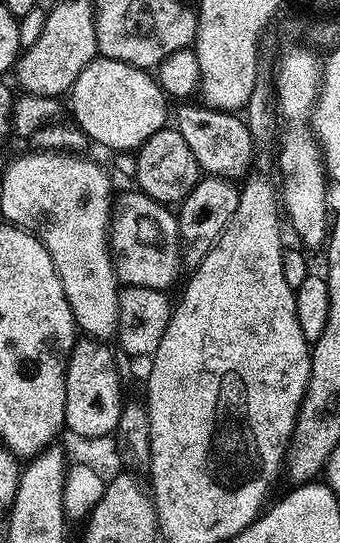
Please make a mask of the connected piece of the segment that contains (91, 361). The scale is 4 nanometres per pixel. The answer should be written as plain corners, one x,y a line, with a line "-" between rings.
88,336
78,337
73,351
69,354
69,363
65,373
65,430
79,433
80,436
109,436
116,431
121,415
123,397
121,398
121,374
117,371
117,358
112,345

